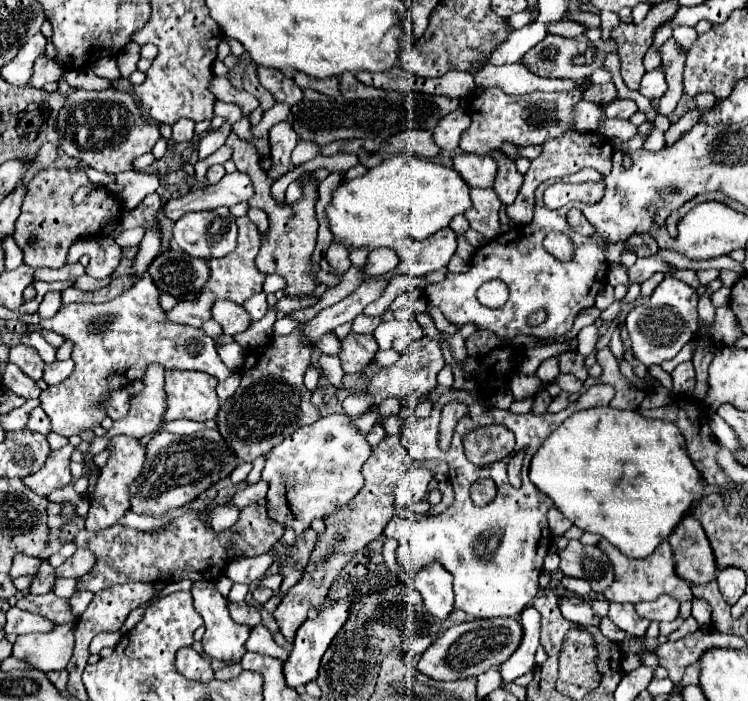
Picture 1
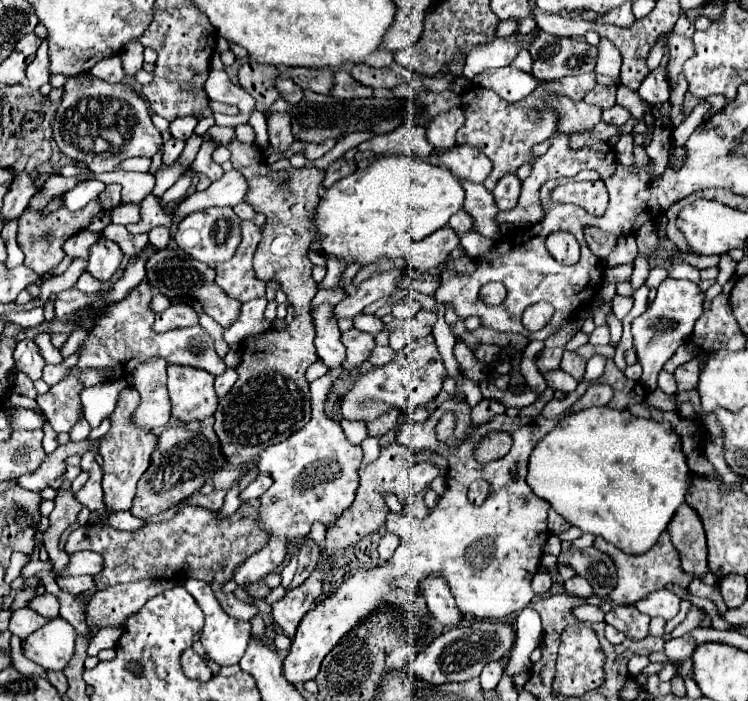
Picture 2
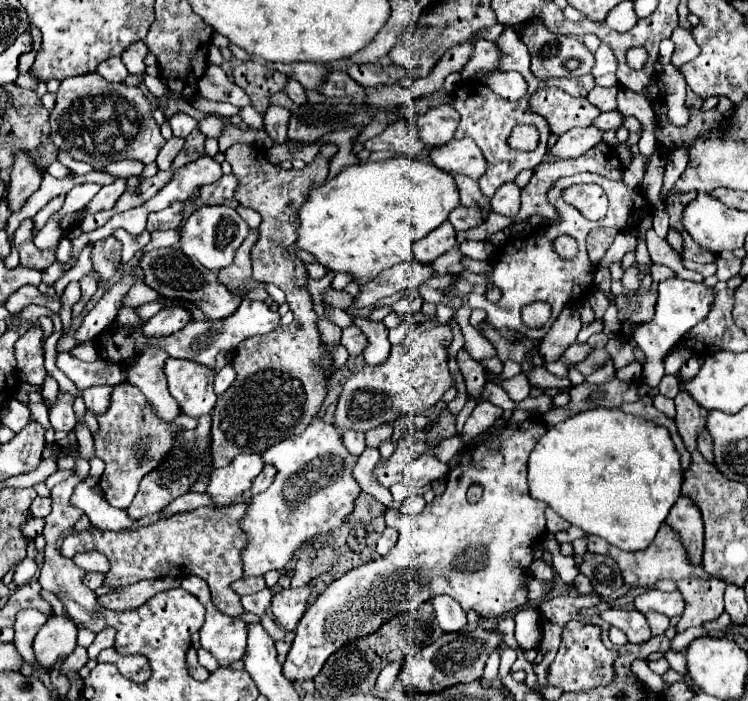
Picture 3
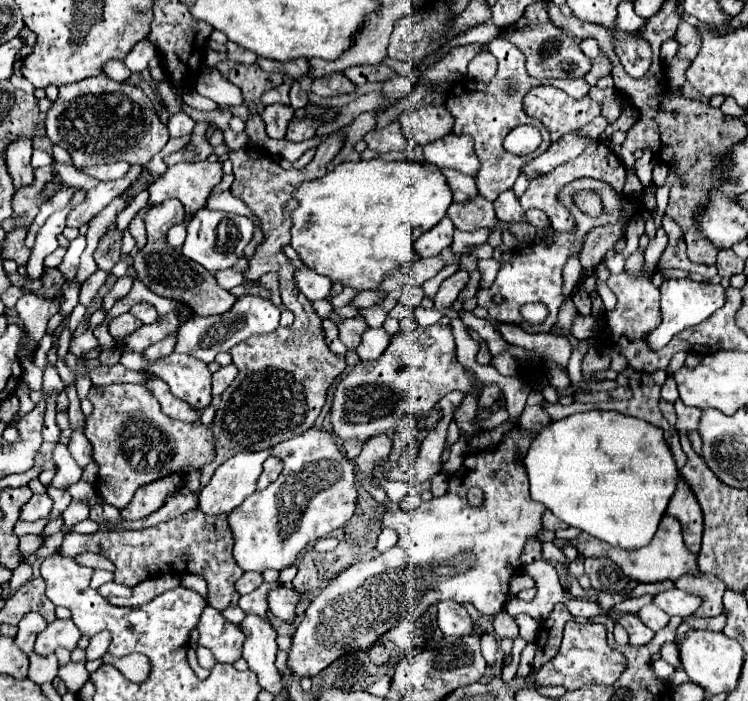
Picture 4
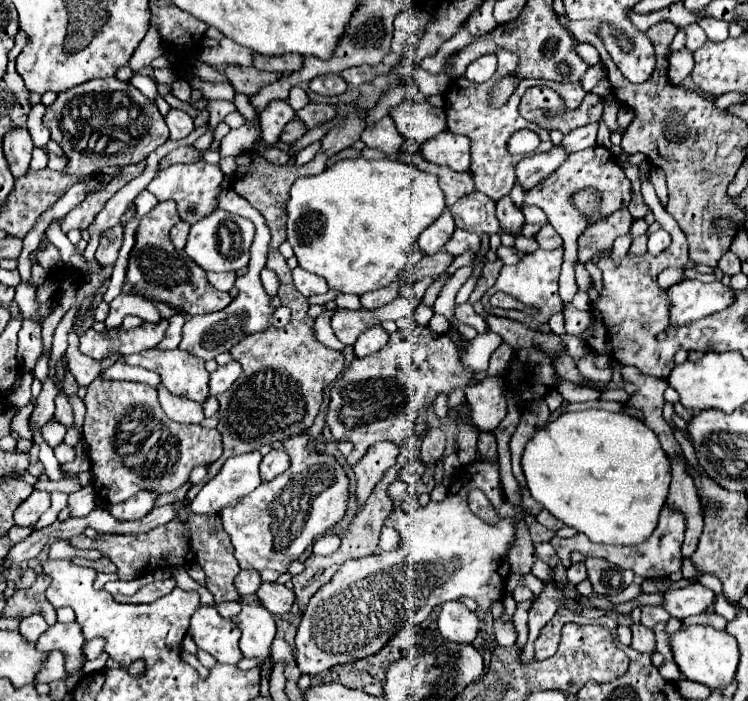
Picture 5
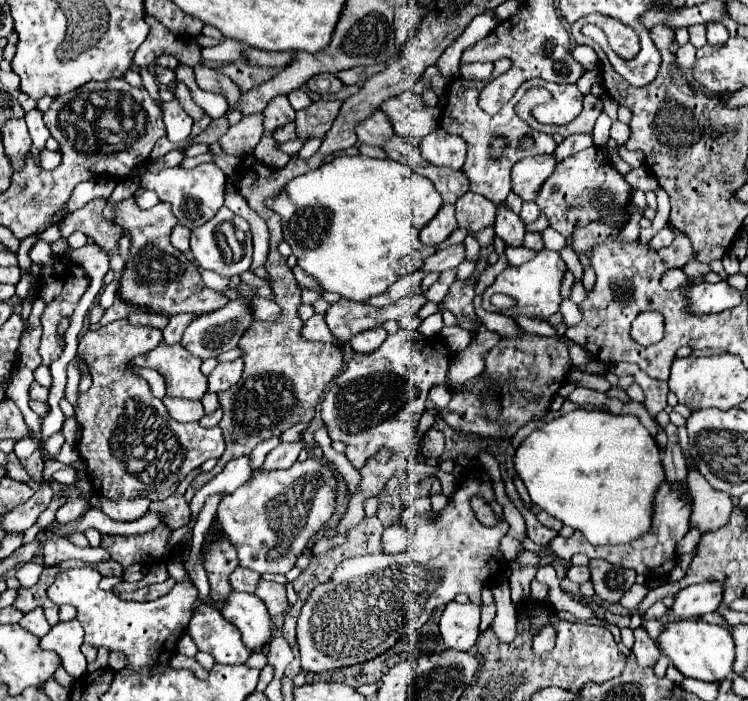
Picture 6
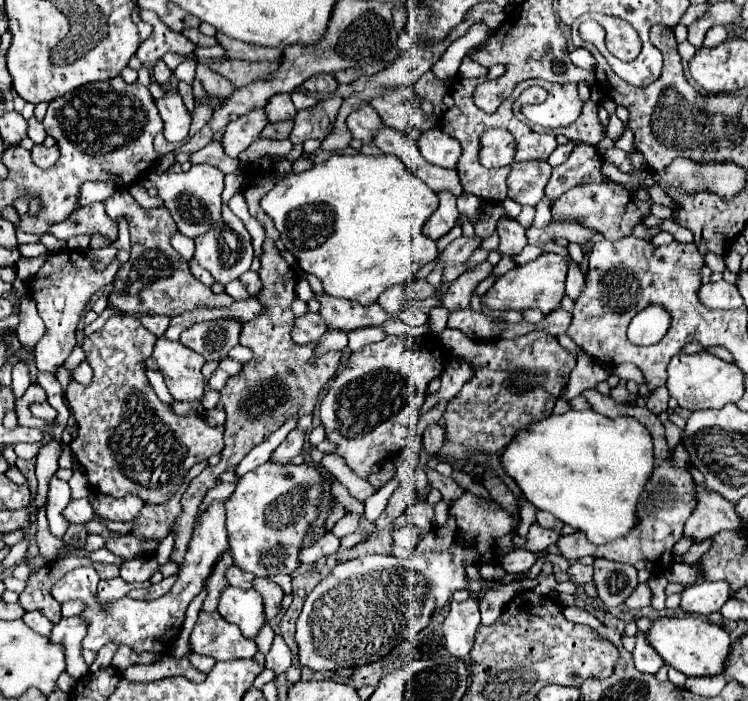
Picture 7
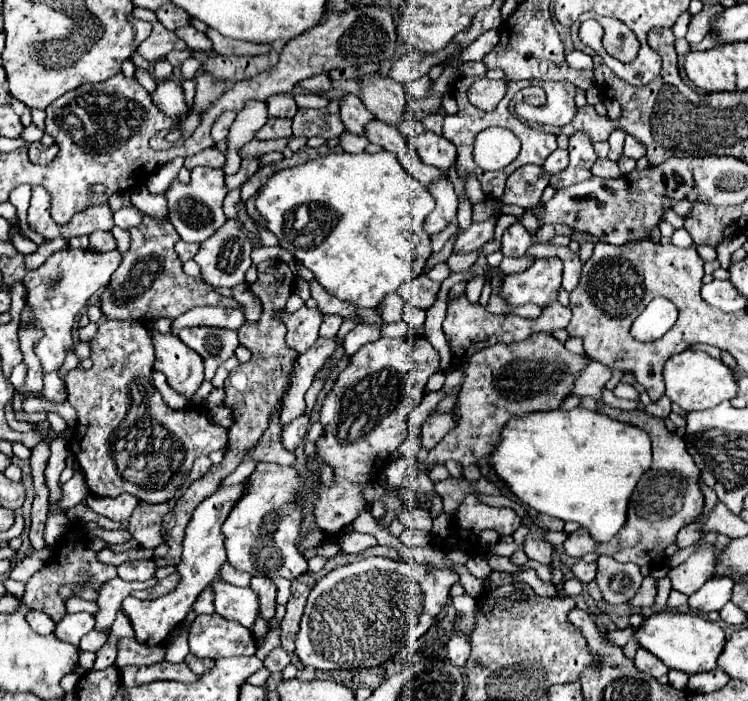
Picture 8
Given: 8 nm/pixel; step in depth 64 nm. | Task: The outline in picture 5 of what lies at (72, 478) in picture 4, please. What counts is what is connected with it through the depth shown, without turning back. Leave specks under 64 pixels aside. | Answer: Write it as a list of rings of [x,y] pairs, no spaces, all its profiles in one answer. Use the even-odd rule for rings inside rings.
[[[63,443],[54,448],[53,451],[59,463],[72,462],[76,457],[75,449]]]

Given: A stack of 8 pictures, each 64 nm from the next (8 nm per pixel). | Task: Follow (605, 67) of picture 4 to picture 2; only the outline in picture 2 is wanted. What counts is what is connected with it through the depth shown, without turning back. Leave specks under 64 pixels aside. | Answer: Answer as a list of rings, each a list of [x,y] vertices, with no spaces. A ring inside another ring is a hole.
[[[604,38],[598,44],[598,62],[596,62],[594,72],[604,74],[604,76],[612,76],[614,80],[618,80],[618,74],[620,74],[620,54]]]

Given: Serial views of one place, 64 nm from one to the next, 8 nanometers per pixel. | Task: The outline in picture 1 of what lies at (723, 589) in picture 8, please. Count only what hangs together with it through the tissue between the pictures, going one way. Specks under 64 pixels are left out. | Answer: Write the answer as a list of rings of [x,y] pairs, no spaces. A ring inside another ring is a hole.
[[[660,596],[652,602],[640,602],[636,604],[636,612],[642,618],[658,620],[658,622],[672,622],[678,616],[678,602],[670,596]]]

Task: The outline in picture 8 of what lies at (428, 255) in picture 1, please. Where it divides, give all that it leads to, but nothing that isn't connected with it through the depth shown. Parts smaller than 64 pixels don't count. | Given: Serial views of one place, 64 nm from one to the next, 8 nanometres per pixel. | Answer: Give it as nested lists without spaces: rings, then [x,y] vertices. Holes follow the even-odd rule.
[[[444,180],[440,184],[432,184],[432,188],[428,188],[430,194],[436,200],[436,208],[426,216],[424,220],[424,230],[428,234],[436,234],[440,232],[448,222],[452,222],[452,218],[456,216],[456,208],[458,208],[458,196],[452,188],[452,184],[444,184]]]

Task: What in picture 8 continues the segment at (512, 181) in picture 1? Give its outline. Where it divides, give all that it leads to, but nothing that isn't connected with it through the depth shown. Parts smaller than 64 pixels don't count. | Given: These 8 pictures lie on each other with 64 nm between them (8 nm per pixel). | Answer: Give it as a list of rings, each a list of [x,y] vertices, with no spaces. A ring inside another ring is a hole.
[[[516,222],[516,224],[512,224],[512,226],[504,232],[500,252],[502,252],[504,256],[518,258],[518,256],[524,256],[530,246],[532,246],[532,236],[528,234],[528,230],[526,230],[522,224]]]

